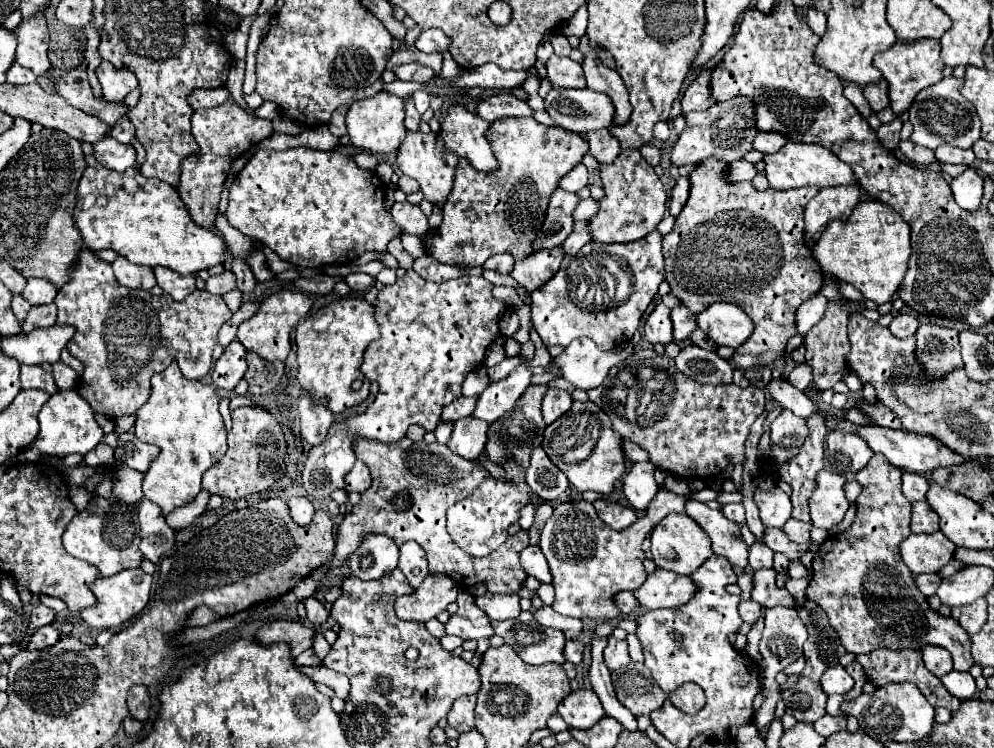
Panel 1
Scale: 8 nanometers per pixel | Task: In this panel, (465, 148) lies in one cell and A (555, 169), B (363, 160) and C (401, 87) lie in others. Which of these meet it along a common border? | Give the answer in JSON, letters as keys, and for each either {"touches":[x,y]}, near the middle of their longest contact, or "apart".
{"A":{"touches":[492,153]},"B":"apart","C":"apart"}

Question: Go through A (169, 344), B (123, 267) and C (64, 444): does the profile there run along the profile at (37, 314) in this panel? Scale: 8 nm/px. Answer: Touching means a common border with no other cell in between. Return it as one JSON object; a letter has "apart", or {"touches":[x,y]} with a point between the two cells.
{"A":{"touches":[57,311]},"B":"apart","C":"apart"}

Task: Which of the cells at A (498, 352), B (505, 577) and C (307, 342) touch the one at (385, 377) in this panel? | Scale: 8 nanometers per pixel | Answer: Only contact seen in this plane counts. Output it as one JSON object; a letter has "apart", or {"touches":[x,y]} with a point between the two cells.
{"A":{"touches":[485,352]},"B":{"touches":[371,440]},"C":{"touches":[370,343]}}

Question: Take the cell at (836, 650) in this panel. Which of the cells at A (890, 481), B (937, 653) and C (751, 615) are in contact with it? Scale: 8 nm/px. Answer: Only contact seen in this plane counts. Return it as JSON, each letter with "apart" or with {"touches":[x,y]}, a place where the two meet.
{"A":{"touches":[829,622]},"B":"apart","C":"apart"}

